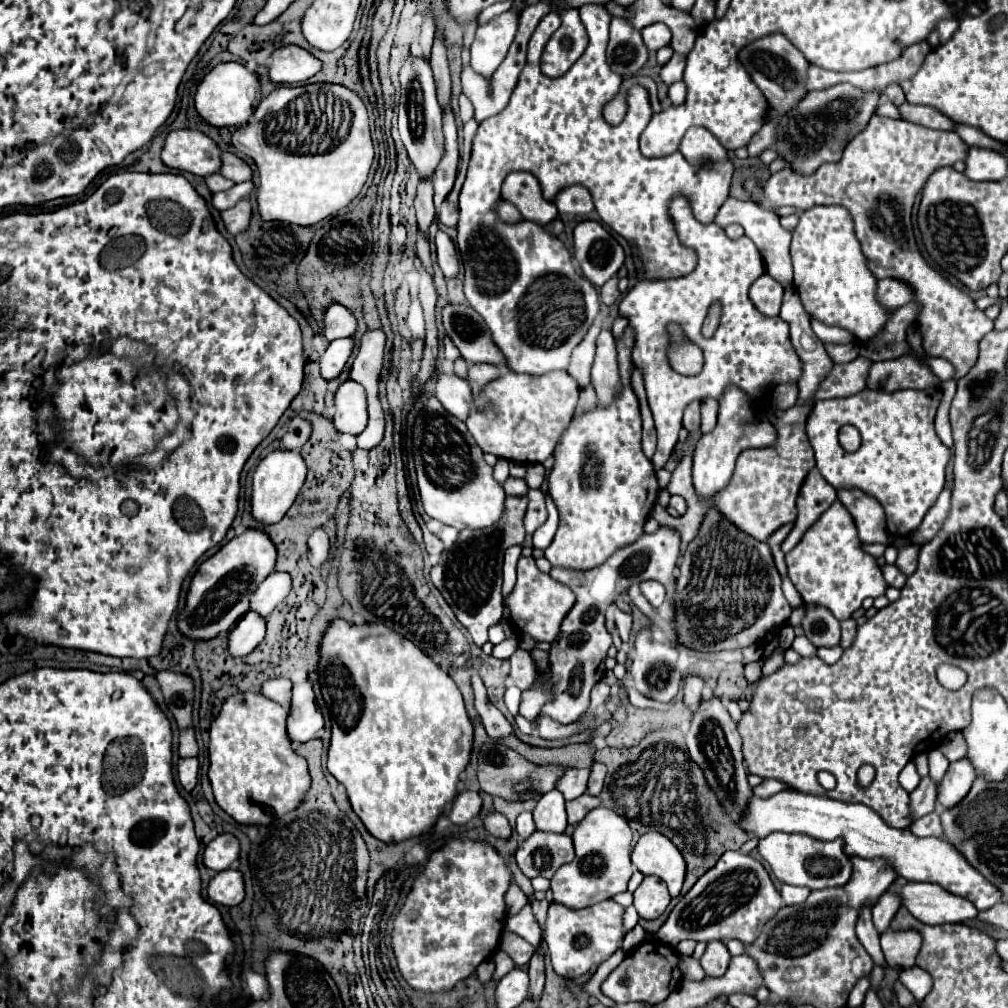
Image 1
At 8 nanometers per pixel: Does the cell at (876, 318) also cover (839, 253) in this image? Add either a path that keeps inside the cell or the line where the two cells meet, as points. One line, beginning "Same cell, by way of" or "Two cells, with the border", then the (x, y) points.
Same cell, by way of (846, 301), (848, 291), (849, 259)

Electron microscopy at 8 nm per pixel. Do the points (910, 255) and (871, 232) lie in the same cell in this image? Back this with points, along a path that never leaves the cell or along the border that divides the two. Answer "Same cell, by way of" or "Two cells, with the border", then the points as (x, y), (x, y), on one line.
Same cell, by way of (893, 246)

